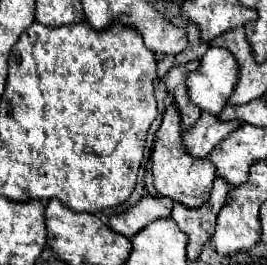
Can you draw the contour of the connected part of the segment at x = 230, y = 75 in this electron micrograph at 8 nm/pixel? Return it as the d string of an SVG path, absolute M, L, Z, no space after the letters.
M210 47L202 57L198 71L186 79L188 93L194 105L202 111L220 115L238 83L238 63L232 53L220 47Z

